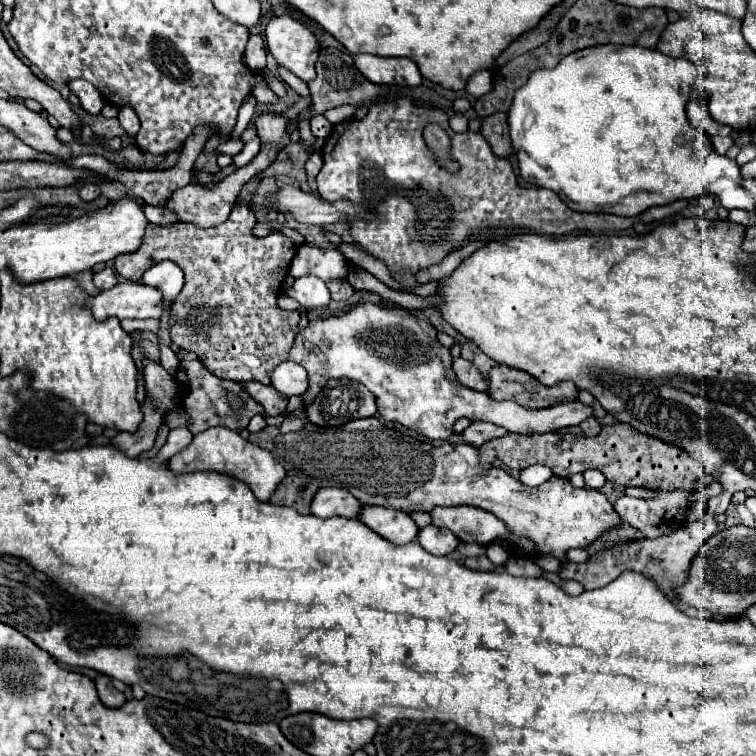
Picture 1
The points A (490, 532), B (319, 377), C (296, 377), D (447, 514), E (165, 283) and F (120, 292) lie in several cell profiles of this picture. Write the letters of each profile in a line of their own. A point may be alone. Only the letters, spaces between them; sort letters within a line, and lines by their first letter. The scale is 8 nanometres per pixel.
A D
B
C
E
F

